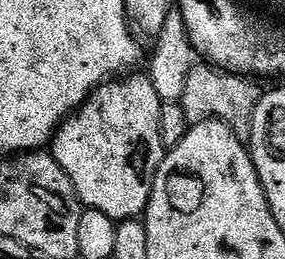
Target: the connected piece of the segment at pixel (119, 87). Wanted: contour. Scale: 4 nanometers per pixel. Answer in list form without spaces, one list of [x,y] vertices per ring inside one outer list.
[[[128,74],[126,77],[116,78],[114,81],[104,81],[100,83],[95,89],[83,100],[81,106],[74,113],[67,116],[62,123],[59,124],[58,130],[55,132],[50,144],[49,154],[54,157],[57,161],[57,165],[61,165],[61,169],[69,177],[69,181],[73,185],[75,190],[75,198],[79,200],[80,204],[84,208],[100,211],[105,213],[105,217],[109,217],[114,221],[131,221],[136,217],[142,216],[147,208],[147,197],[149,194],[149,167],[147,171],[147,142],[156,134],[159,126],[160,106],[161,98],[156,94],[154,85],[151,84],[146,74],[131,75]]]

